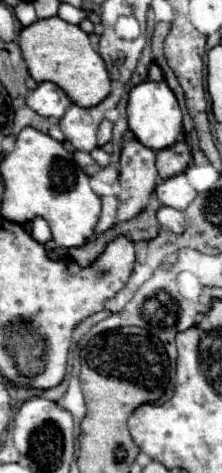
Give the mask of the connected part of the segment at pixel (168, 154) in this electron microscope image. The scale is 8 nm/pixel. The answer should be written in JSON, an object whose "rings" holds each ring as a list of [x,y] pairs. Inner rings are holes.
{"rings":[[[179,141],[167,149],[157,151],[157,171],[161,179],[169,179],[177,173],[183,173],[187,165],[193,161],[191,149],[185,141]]]}

